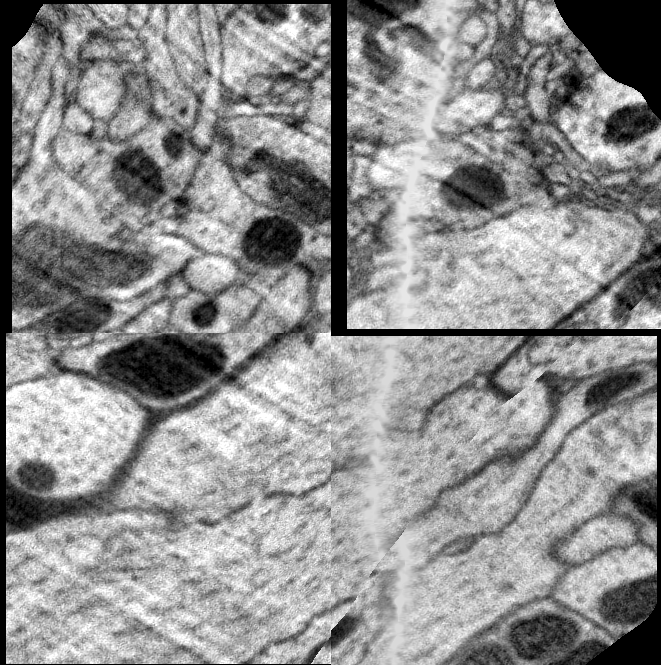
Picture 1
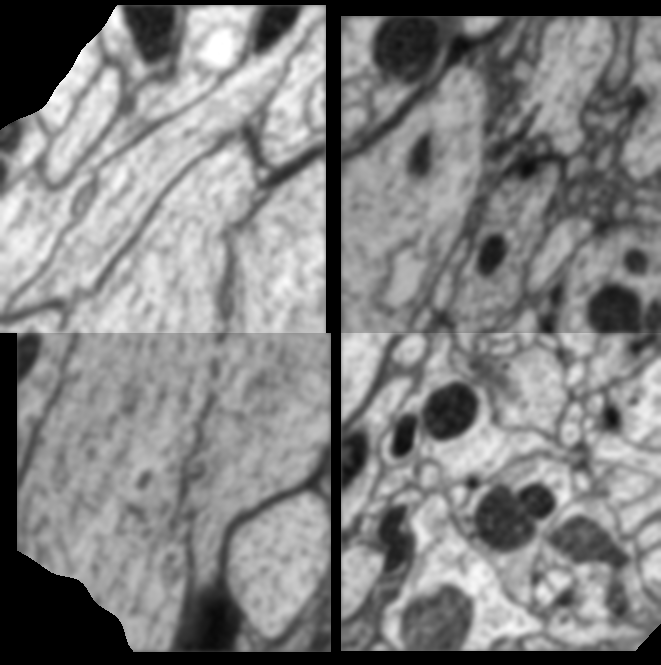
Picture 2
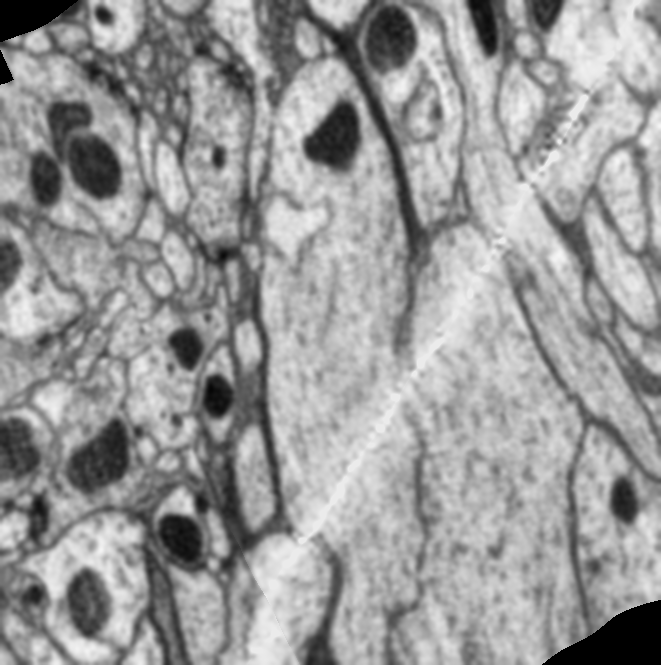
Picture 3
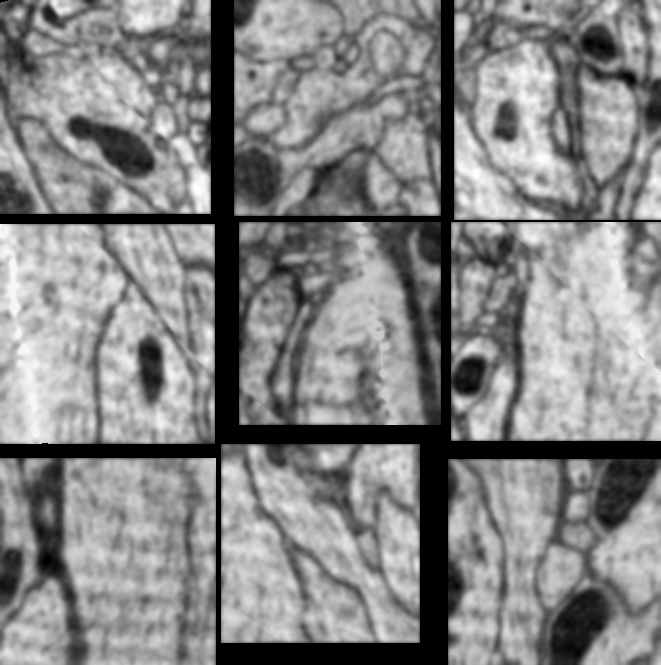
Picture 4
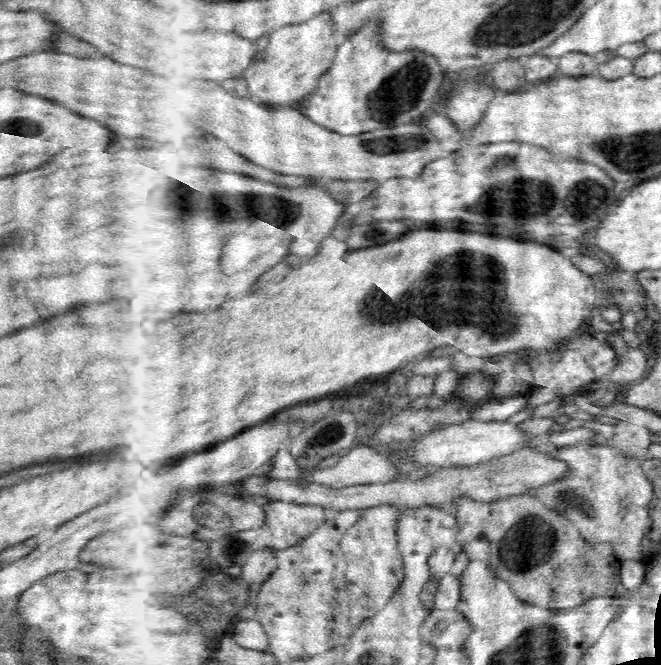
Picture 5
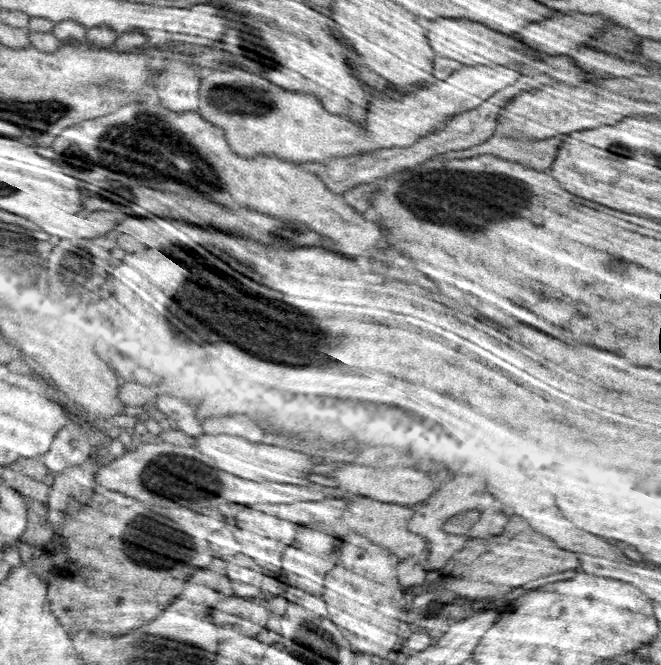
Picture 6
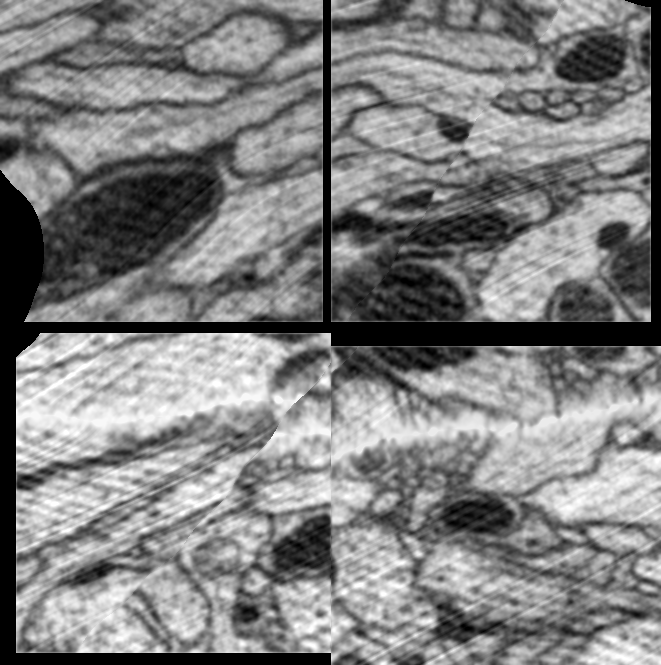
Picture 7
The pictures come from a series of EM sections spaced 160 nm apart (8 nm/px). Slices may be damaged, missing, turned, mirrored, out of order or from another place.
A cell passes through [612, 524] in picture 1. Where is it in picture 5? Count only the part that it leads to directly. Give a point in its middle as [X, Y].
[211, 56]

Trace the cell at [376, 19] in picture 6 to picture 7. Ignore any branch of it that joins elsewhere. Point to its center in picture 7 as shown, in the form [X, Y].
[241, 44]

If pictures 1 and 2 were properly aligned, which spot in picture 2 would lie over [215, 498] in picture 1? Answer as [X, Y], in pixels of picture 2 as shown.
[230, 431]

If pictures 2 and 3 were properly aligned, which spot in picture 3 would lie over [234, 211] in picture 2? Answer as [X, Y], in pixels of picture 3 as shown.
[429, 261]

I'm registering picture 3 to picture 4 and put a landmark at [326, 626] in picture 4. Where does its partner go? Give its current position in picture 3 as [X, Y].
[586, 403]

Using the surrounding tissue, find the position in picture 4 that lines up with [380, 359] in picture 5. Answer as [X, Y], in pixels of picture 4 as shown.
[533, 302]

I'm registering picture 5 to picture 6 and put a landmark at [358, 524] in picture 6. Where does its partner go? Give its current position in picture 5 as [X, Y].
[324, 530]

